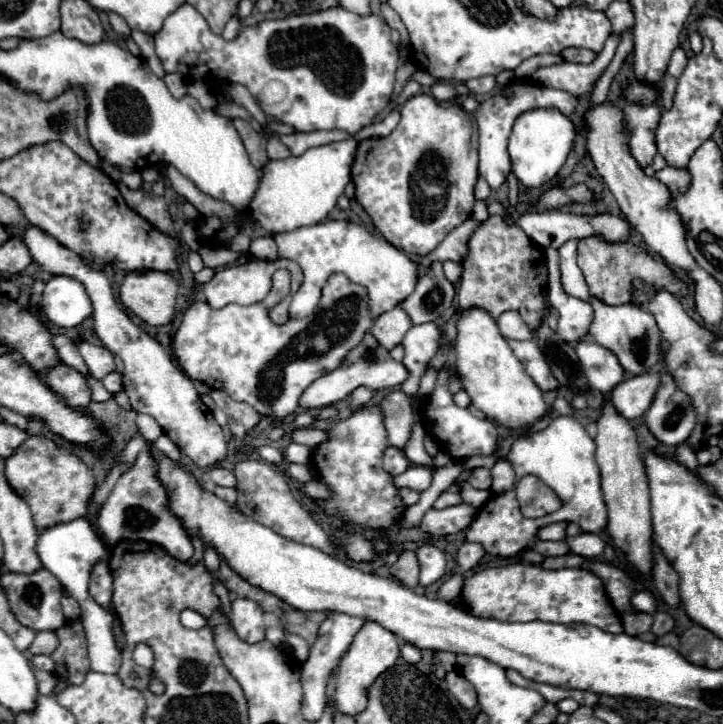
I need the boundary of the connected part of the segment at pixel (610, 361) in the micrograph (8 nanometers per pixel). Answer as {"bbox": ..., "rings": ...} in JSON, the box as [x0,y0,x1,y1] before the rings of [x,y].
{"bbox":[575,340,623,392],"rings":[[[579,340],[575,346],[575,354],[583,366],[583,374],[589,380],[589,386],[599,392],[609,392],[613,384],[623,380],[623,368],[619,360],[607,348],[601,348],[595,342]]]}

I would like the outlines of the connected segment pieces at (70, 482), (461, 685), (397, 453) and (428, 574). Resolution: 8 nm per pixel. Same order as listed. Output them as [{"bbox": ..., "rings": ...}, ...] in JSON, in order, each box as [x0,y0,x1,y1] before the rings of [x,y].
[{"bbox":[5,436,95,530],"rings":[[[29,436],[25,444],[21,444],[21,448],[17,448],[17,452],[5,460],[5,476],[29,504],[39,530],[85,516],[87,500],[95,488],[91,470],[69,450],[59,448],[45,436]]]},{"bbox":[445,672,477,706],"rings":[[[447,672],[445,682],[447,682],[449,692],[459,700],[461,706],[475,706],[477,704],[477,692],[475,692],[473,684],[467,678],[463,678],[459,672]]]},{"bbox":[383,446,409,476],"rings":[[[389,446],[385,450],[385,456],[383,456],[383,468],[391,474],[391,476],[399,476],[403,474],[407,468],[409,468],[409,460],[405,458],[403,450],[395,448],[395,446]]]},{"bbox":[417,544,445,586],"rings":[[[423,544],[417,550],[417,558],[419,558],[419,566],[421,566],[421,576],[419,576],[419,584],[421,586],[429,586],[435,580],[439,580],[445,574],[445,552],[439,550],[433,544]]]}]

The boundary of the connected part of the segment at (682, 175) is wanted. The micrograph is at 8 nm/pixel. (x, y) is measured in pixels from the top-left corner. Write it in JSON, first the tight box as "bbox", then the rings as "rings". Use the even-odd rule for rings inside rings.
{"bbox":[655,168,689,194],"rings":[[[663,168],[659,172],[655,172],[655,178],[659,178],[671,194],[677,194],[677,192],[683,192],[687,186],[689,186],[689,172],[687,170],[677,170],[677,168]]]}

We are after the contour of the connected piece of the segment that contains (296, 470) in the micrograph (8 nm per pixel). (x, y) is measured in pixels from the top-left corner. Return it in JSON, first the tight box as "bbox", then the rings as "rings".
{"bbox":[289,464,313,484],"rings":[[[289,464],[289,476],[295,478],[295,480],[299,480],[301,484],[313,480],[313,474],[311,474],[309,466],[303,466],[303,464]]]}

